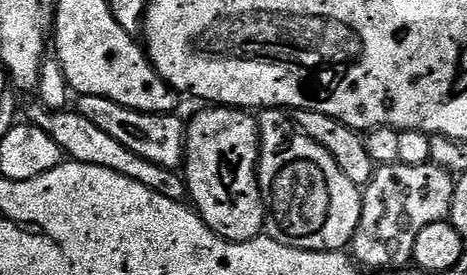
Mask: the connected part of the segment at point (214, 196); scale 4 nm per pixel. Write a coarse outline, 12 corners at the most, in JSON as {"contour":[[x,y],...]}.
{"contour":[[202,107],[184,178],[226,241],[263,236],[257,120]]}

